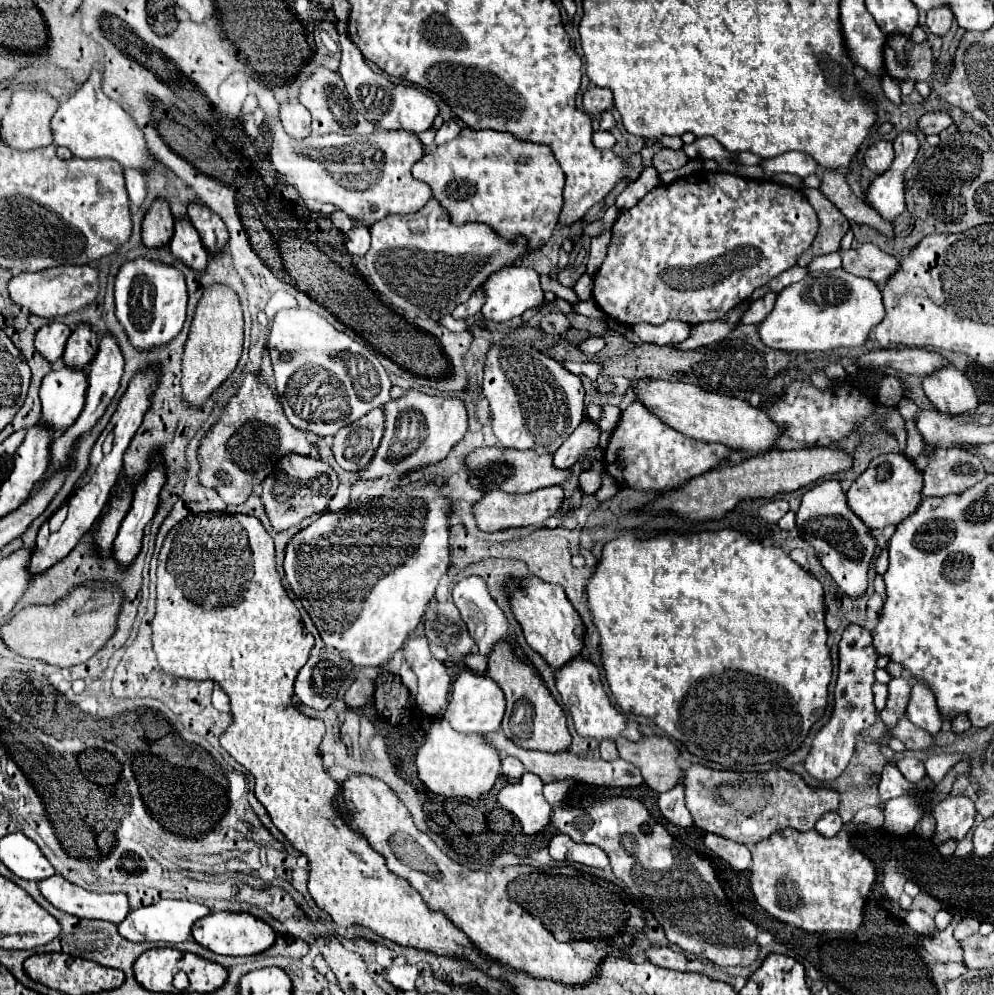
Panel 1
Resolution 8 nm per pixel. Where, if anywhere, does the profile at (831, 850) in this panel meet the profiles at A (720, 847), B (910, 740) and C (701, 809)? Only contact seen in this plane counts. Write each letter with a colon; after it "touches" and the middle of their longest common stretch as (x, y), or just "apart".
A: touches (751, 857)
B: apart
C: touches (781, 830)

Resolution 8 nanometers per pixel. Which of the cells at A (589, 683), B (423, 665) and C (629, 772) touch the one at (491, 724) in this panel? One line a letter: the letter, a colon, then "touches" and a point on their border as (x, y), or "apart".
A: apart
B: touches (447, 699)
C: touches (490, 732)

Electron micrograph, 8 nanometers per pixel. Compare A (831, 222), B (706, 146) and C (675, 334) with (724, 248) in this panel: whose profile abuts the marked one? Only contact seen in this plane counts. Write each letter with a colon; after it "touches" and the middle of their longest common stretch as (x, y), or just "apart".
A: touches (818, 220)
B: touches (729, 172)
C: touches (663, 322)

